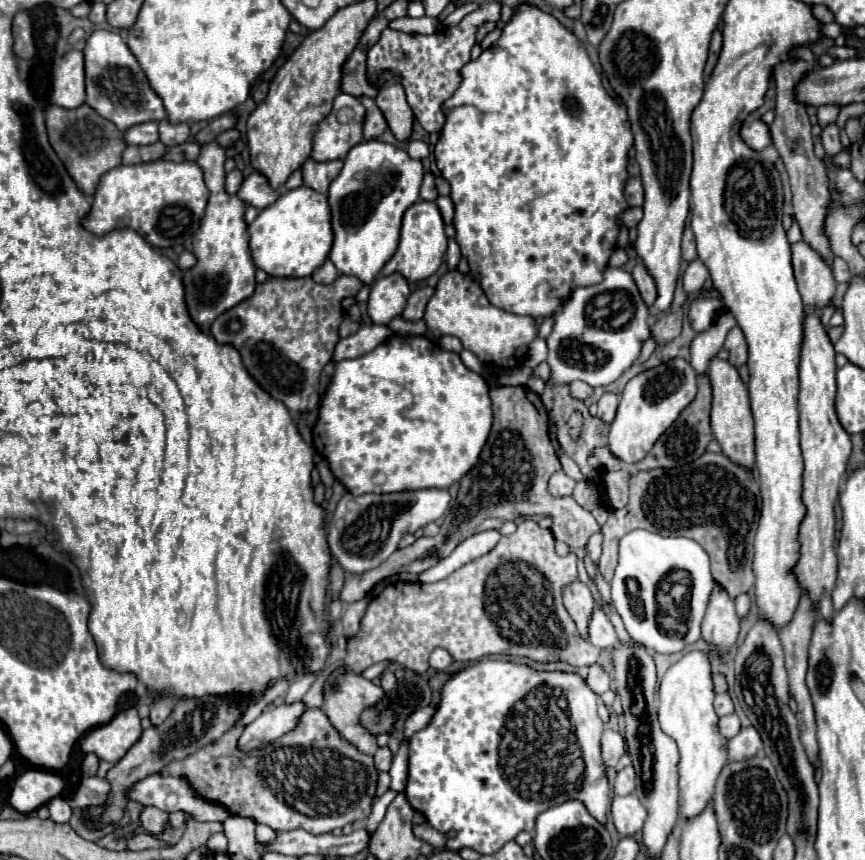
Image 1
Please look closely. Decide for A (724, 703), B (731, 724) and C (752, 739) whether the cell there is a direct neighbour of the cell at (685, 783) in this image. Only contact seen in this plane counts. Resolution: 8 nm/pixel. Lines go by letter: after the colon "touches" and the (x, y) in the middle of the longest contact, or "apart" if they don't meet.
A: touches (714, 708)
B: touches (719, 730)
C: touches (727, 751)

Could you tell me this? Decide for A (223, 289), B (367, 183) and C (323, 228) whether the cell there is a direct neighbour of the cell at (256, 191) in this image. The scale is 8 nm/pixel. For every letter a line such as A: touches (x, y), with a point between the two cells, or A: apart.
A: touches (240, 199)
B: apart
C: touches (271, 203)

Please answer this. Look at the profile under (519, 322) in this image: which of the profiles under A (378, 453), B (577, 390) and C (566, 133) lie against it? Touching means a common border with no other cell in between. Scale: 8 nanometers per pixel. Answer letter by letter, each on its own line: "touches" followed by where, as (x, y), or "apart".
A: touches (431, 338)
B: apart
C: touches (495, 305)

